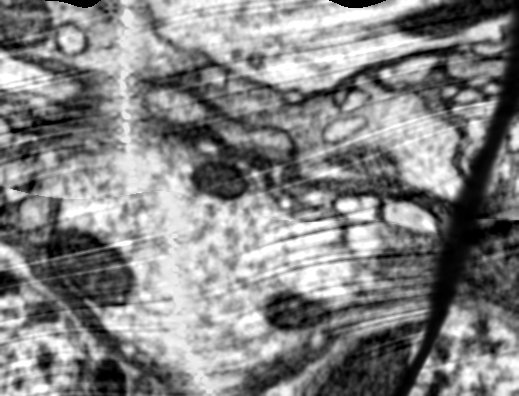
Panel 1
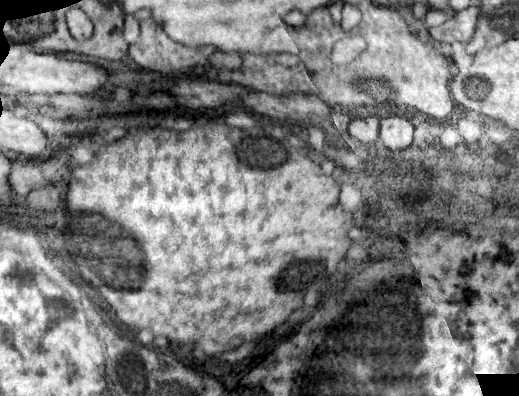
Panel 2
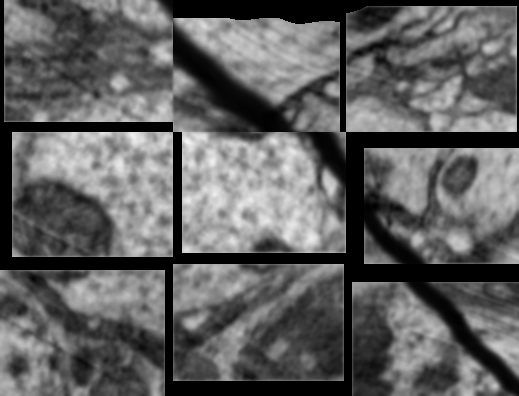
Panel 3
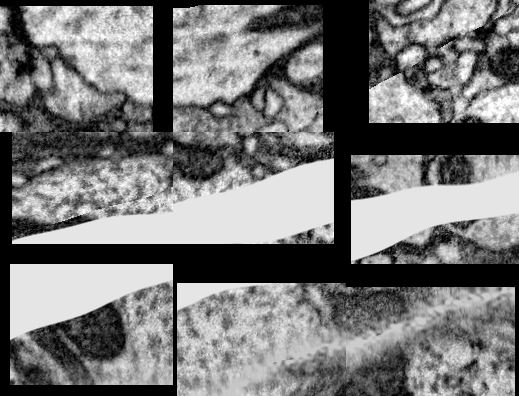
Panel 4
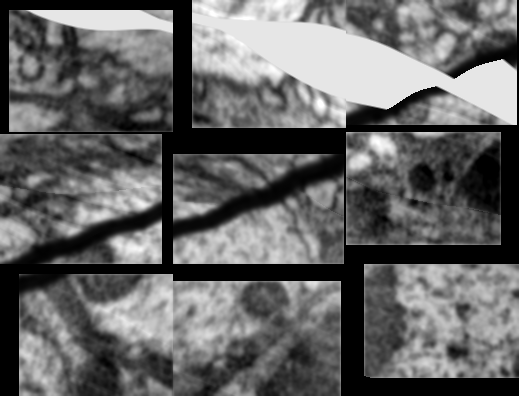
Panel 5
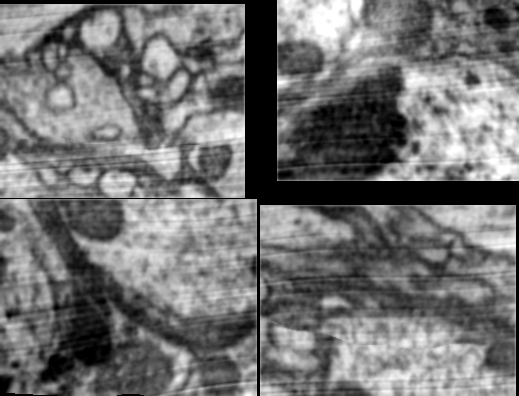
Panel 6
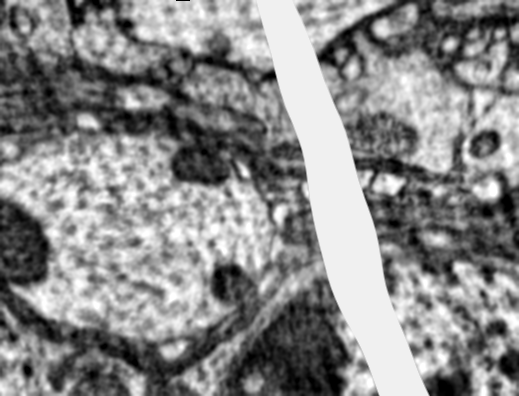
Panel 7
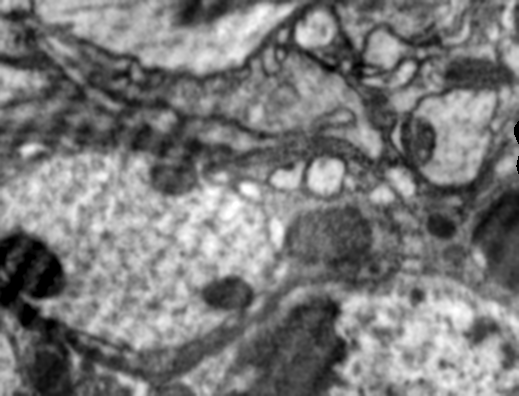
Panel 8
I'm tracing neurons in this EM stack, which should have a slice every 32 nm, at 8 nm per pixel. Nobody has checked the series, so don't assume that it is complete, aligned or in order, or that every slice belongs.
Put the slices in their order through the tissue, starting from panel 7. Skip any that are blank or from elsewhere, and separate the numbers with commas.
7, 3, 1, 2, 4, 5, 6, 8

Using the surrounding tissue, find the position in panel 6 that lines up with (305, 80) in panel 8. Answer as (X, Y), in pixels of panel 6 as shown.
(82, 83)

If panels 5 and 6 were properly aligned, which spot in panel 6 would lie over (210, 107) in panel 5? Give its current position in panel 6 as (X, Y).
(485, 271)

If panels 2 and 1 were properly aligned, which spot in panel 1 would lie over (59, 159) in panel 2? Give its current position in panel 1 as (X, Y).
(26, 159)

